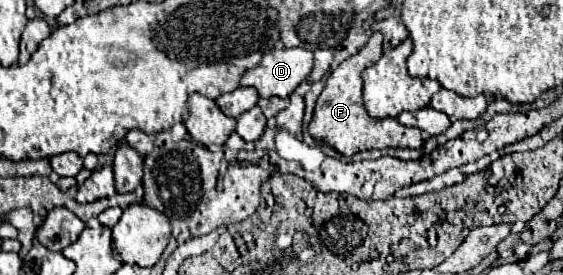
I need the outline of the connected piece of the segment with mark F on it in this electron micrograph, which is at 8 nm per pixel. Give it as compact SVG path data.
M381 32L371 34L369 42L363 46L363 50L359 50L355 56L347 58L345 62L341 62L331 72L325 90L317 98L313 120L309 124L309 134L315 140L323 140L325 144L335 148L345 158L351 158L353 154L357 154L361 150L371 150L371 148L379 148L379 150L383 150L383 148L413 148L413 150L421 150L423 148L421 130L407 128L407 126L399 124L395 118L373 120L363 110L363 98L361 98L363 80L361 80L361 74L363 74L365 68L369 68L371 64L375 64L381 58L381 54L383 54L381 46L383 46L383 34Z

